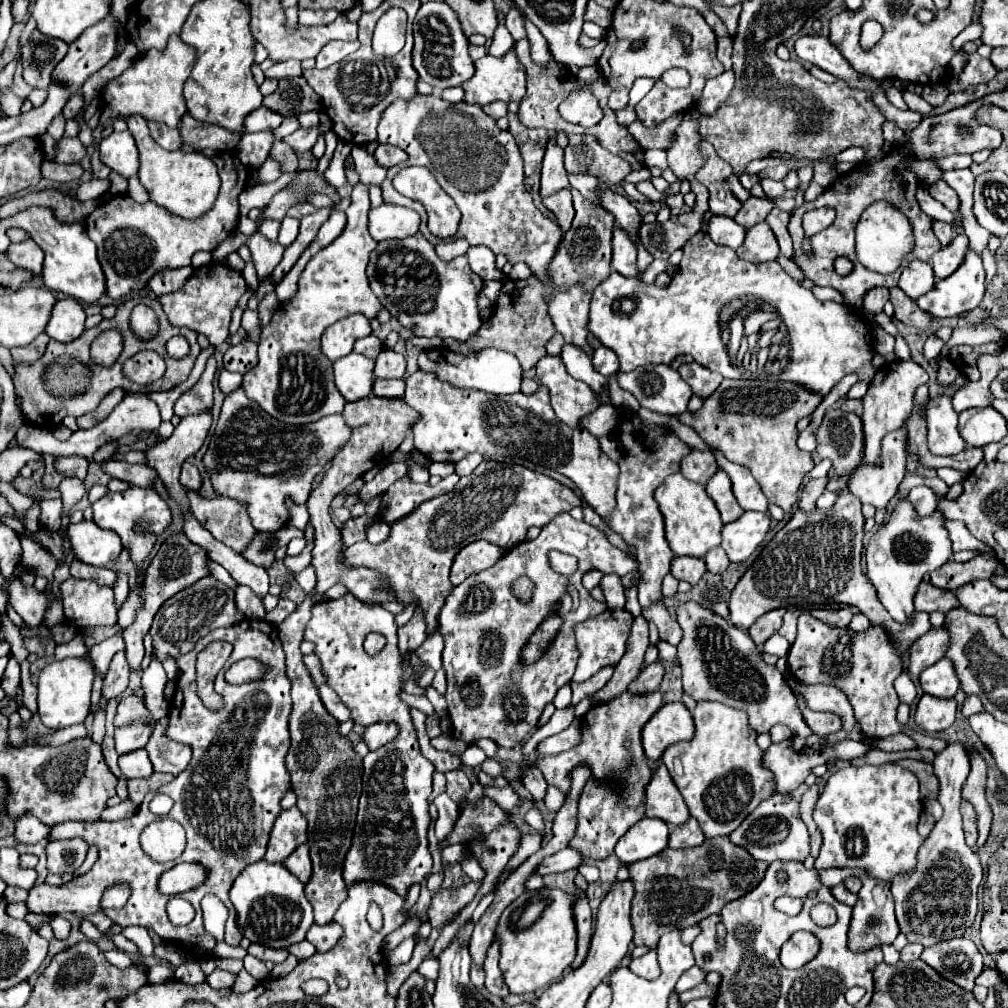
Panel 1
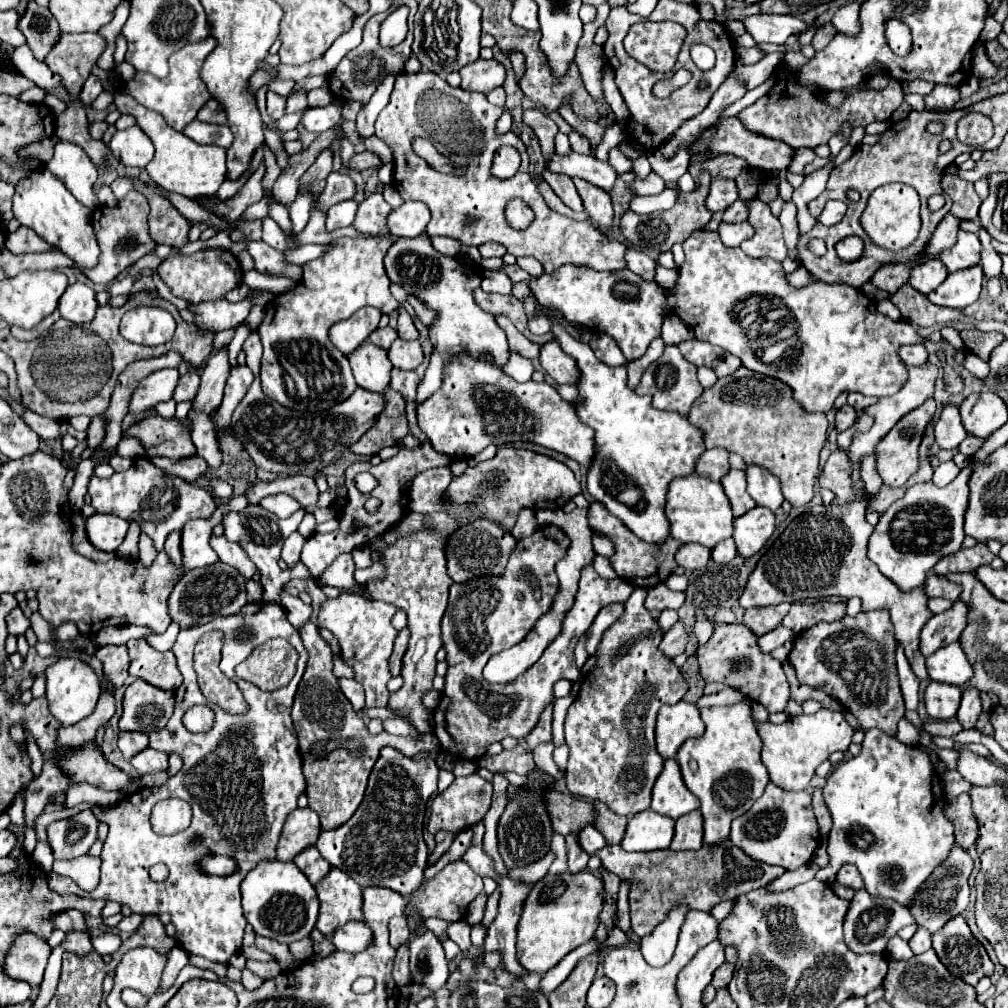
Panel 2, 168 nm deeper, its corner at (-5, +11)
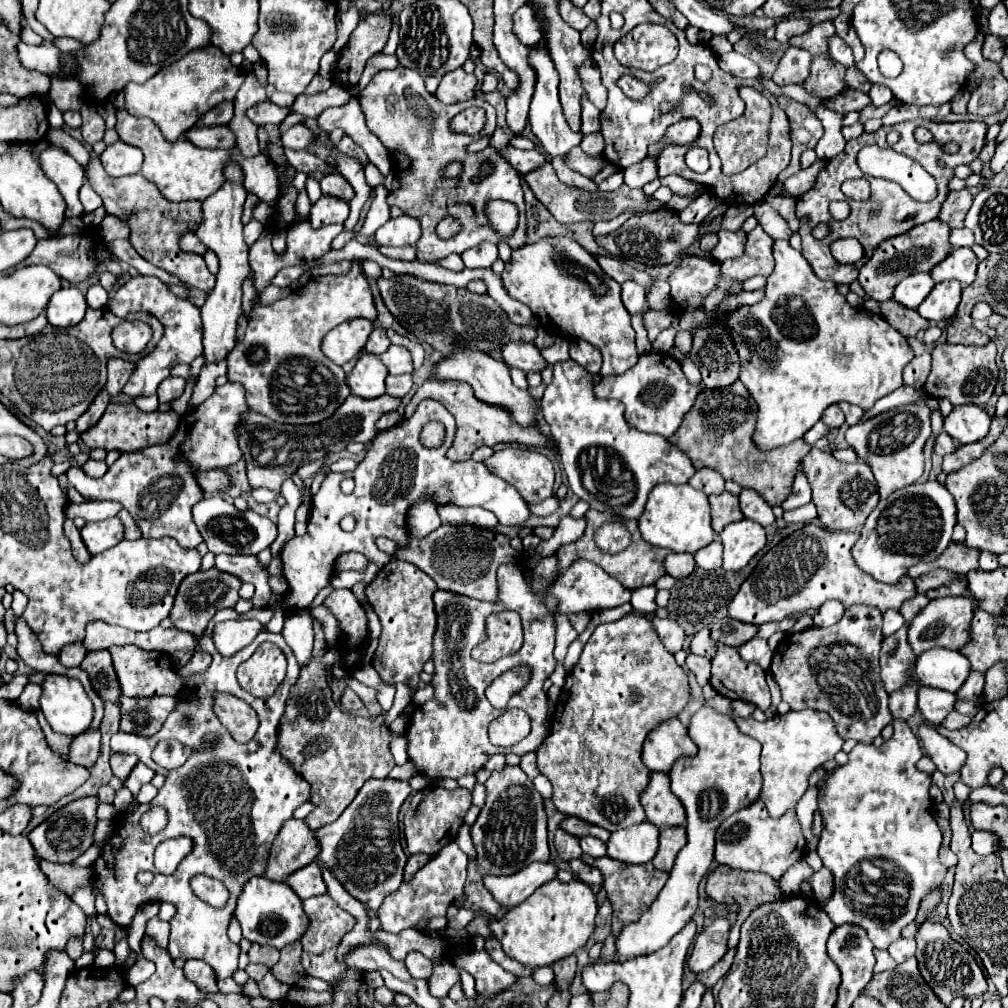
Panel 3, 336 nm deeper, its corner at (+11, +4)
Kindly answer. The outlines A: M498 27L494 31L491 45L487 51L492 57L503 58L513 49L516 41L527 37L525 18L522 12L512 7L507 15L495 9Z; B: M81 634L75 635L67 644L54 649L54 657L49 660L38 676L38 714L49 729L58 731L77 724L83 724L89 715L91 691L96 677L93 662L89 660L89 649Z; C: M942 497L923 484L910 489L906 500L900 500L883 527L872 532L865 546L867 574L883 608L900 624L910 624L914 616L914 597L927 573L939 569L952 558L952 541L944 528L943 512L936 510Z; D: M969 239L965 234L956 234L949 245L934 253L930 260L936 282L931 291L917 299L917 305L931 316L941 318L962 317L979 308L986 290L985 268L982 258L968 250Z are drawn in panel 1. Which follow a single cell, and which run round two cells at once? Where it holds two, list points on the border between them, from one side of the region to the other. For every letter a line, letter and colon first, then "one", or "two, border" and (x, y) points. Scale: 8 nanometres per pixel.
A: two, border (506, 15), (505, 26), (515, 42)
B: two, border (87, 657), (70, 657), (53, 659)
C: two, border (906, 500), (914, 506), (915, 511), (920, 515), (930, 515), (935, 509)
D: two, border (967, 249), (959, 266), (944, 278), (936, 280)

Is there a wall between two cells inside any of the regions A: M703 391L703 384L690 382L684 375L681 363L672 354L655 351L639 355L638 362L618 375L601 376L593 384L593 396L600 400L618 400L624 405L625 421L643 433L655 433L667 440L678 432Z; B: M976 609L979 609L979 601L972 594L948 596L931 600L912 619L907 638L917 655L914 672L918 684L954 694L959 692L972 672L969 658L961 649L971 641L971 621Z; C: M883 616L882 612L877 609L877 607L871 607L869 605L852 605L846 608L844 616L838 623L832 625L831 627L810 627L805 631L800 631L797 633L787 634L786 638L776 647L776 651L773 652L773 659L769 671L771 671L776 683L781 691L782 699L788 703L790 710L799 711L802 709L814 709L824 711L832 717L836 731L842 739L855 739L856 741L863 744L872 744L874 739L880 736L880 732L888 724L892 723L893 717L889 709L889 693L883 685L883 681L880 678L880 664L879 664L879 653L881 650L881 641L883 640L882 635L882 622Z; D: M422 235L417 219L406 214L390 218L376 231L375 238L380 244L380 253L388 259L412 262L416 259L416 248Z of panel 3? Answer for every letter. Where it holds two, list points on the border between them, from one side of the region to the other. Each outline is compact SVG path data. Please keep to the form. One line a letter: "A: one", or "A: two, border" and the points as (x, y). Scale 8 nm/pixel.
A: one
B: two, border (960, 650), (934, 646), (917, 656)
C: one
D: two, border (382, 246), (398, 246), (414, 246)

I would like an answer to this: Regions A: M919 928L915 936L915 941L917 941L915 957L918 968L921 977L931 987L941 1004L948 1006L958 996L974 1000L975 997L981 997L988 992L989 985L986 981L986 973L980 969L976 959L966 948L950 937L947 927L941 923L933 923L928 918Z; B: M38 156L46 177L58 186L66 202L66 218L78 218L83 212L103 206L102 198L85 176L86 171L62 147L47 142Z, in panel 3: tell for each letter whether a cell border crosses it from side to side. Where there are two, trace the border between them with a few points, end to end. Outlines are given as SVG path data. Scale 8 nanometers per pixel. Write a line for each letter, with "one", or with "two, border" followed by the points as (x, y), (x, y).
A: one
B: two, border (86, 177), (77, 191), (83, 211)

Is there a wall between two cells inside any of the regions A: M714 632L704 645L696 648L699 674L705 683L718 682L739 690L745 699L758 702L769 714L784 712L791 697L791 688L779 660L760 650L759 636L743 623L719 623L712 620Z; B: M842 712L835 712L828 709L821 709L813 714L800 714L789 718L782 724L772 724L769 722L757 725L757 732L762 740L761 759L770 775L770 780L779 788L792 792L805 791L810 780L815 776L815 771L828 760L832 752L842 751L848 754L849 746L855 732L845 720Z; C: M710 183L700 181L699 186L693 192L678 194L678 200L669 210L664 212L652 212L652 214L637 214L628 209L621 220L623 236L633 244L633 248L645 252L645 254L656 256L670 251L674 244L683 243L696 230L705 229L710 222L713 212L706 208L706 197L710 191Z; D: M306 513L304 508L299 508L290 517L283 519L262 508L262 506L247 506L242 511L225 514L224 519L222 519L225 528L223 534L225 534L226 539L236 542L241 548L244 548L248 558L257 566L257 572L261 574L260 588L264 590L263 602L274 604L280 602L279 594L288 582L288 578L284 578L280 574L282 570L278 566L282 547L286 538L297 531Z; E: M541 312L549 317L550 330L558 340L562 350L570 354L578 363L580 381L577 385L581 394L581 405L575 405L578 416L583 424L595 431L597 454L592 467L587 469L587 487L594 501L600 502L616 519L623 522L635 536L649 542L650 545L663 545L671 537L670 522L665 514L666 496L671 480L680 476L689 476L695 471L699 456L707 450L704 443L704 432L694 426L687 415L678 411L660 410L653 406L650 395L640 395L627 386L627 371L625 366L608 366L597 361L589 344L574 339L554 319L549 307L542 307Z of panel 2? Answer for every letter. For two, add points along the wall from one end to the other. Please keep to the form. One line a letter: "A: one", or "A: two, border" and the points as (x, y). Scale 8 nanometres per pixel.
A: one
B: one
C: one
D: one
E: one

